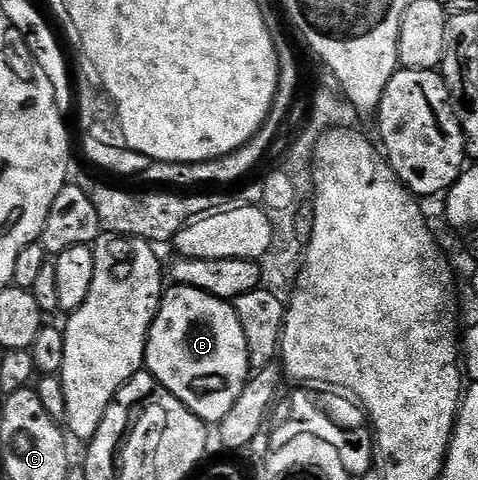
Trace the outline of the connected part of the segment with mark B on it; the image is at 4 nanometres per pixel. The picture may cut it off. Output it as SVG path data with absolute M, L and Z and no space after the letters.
M183 286L169 287L161 296L160 309L148 331L144 363L163 388L212 426L230 413L250 377L247 340L233 305Z

